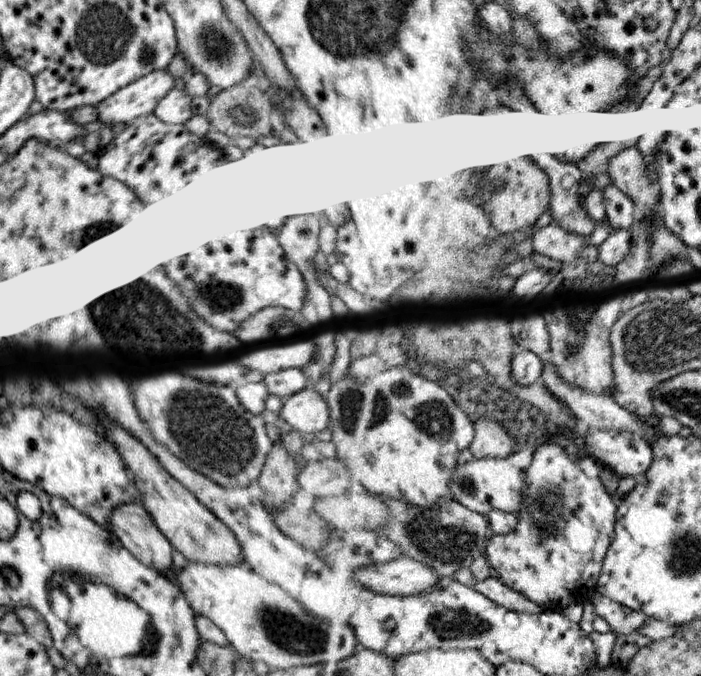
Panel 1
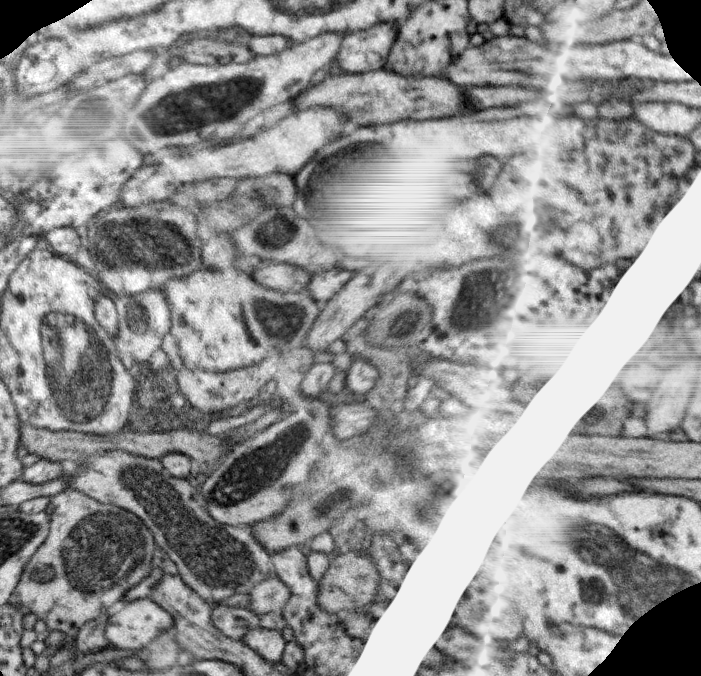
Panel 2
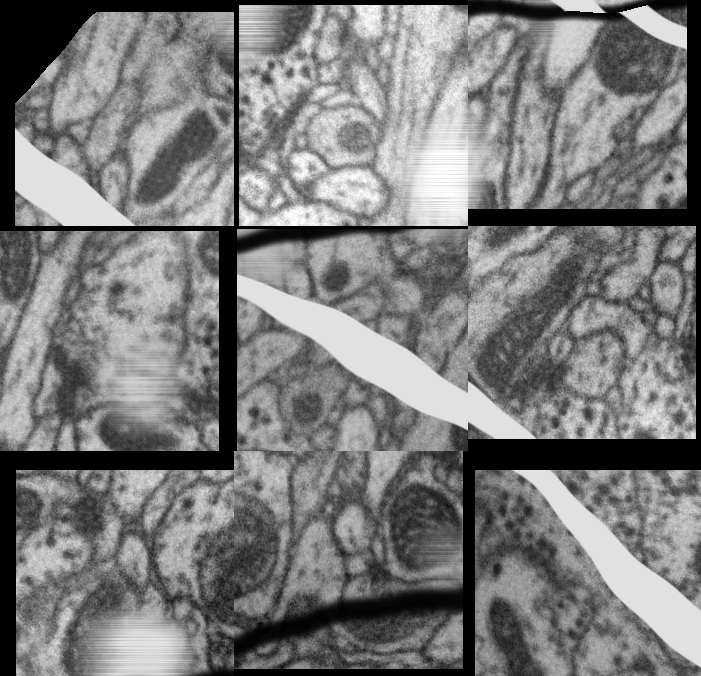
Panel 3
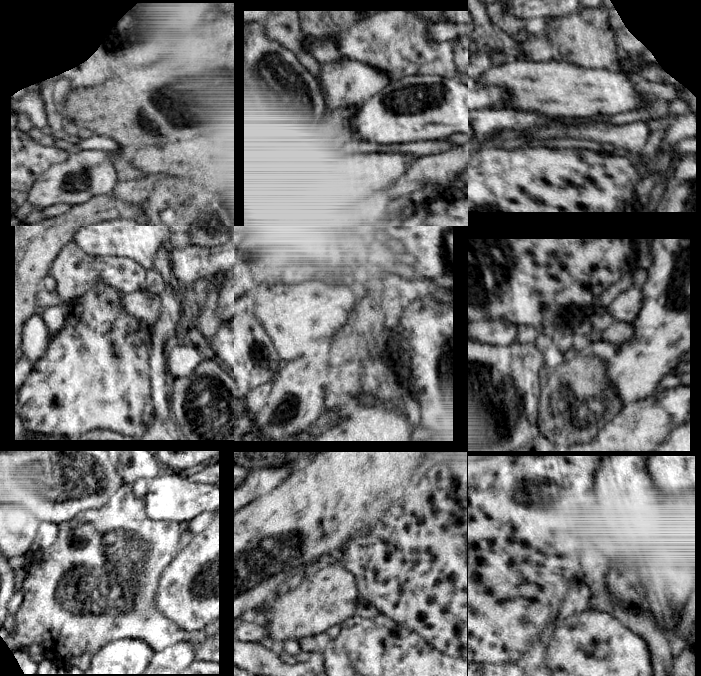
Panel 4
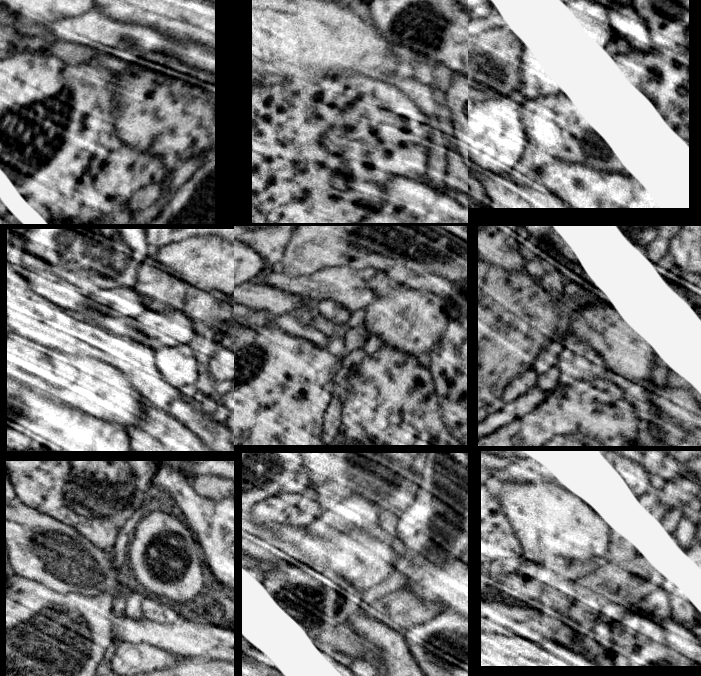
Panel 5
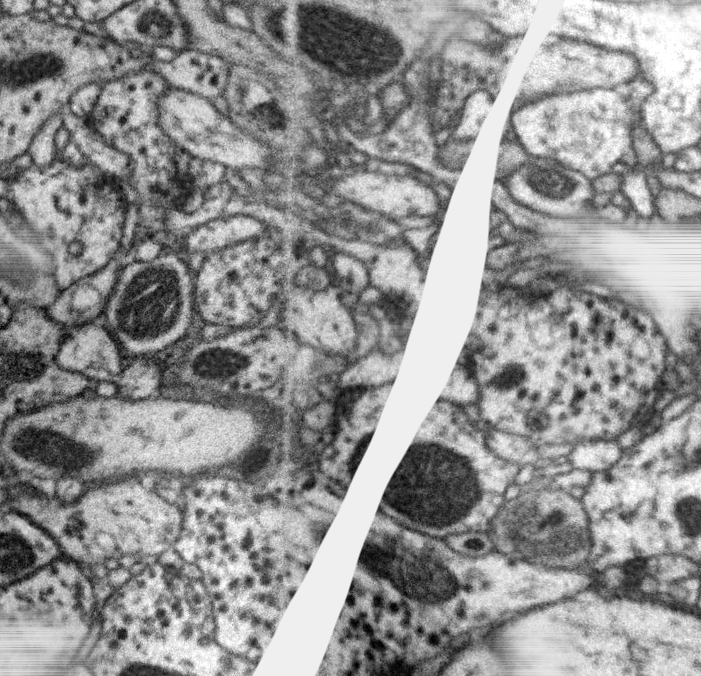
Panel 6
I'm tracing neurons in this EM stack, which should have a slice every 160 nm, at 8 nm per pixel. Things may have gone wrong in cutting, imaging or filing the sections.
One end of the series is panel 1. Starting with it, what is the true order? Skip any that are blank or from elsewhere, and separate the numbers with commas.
1, 2, 3, 5, 4, 6

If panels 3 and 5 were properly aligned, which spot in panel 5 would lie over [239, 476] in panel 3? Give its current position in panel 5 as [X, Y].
[528, 432]

